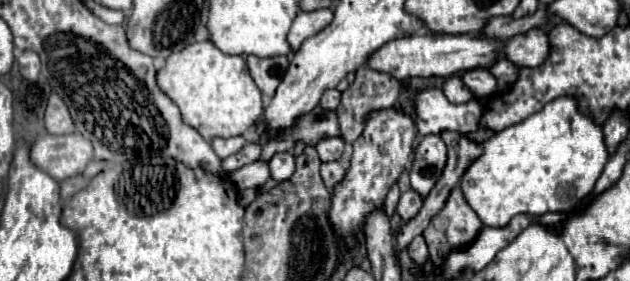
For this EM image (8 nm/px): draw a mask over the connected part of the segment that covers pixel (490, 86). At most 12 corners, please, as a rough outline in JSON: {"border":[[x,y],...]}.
{"border":[[488,68],[468,70],[462,80],[476,98],[496,92]]}

